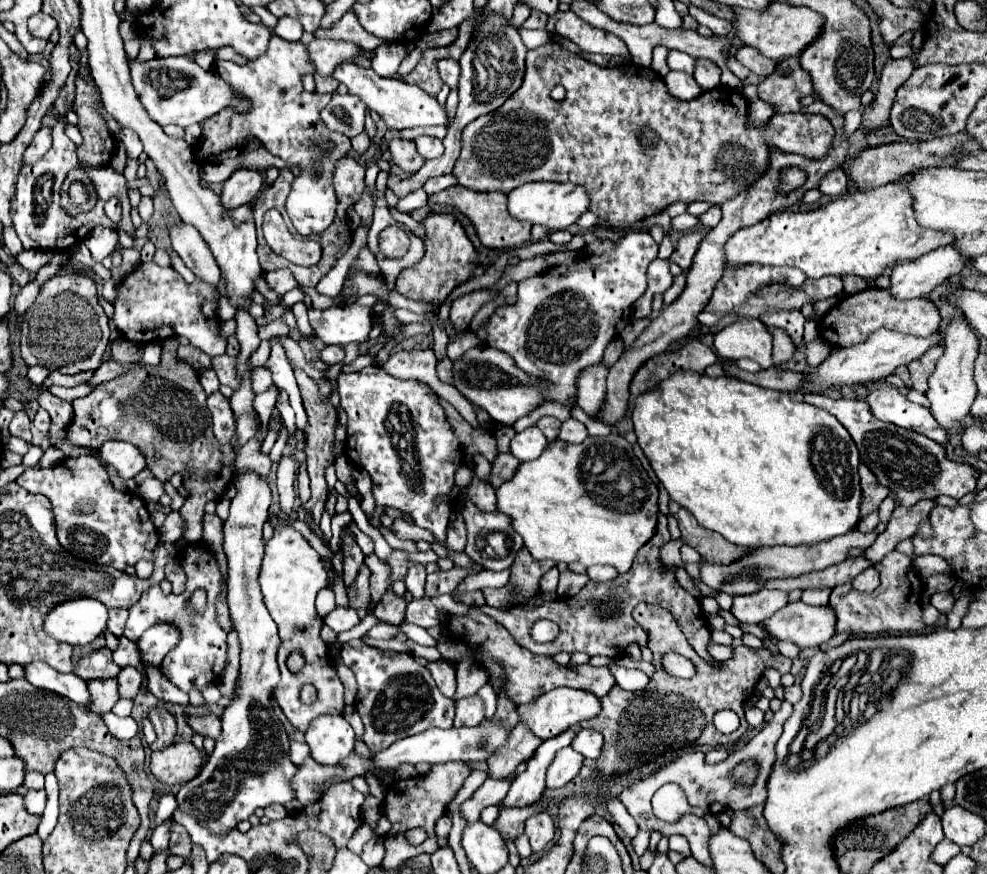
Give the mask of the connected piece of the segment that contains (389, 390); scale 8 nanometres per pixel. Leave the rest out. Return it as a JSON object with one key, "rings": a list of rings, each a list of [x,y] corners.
{"rings":[[[367,366],[359,372],[353,374],[339,374],[337,378],[339,384],[339,396],[341,396],[341,406],[347,412],[347,456],[357,462],[363,470],[369,472],[373,480],[373,494],[377,498],[377,508],[375,516],[371,520],[371,526],[379,526],[381,520],[381,508],[383,506],[393,506],[403,512],[409,512],[415,518],[415,524],[431,530],[435,534],[437,544],[445,546],[447,558],[453,562],[453,566],[459,568],[469,568],[473,560],[465,556],[463,552],[453,552],[447,548],[447,528],[449,516],[455,510],[453,504],[439,502],[441,496],[449,494],[453,486],[453,474],[457,466],[463,464],[463,450],[453,434],[453,428],[449,426],[443,408],[437,404],[437,396],[431,392],[431,388],[419,380],[399,380],[391,374],[387,374],[379,366]]]}

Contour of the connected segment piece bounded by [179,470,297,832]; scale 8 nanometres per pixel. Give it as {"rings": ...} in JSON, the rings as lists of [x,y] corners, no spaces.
{"rings":[[[243,470],[243,472],[237,472],[235,480],[233,480],[233,486],[235,486],[235,498],[231,500],[231,512],[229,512],[229,518],[225,520],[225,526],[223,526],[223,532],[225,532],[225,542],[223,542],[223,548],[225,548],[225,554],[227,554],[227,576],[229,576],[229,594],[227,594],[227,604],[229,604],[229,612],[231,612],[231,618],[235,622],[235,628],[239,632],[239,642],[241,642],[241,668],[239,668],[239,680],[237,680],[237,698],[225,708],[223,716],[221,716],[221,724],[223,724],[223,732],[221,736],[217,738],[217,744],[215,744],[215,750],[213,754],[209,756],[209,762],[205,764],[203,772],[193,780],[193,786],[189,784],[187,786],[187,802],[181,802],[179,798],[179,806],[185,810],[185,812],[193,812],[193,816],[197,816],[209,830],[213,832],[227,832],[229,828],[233,828],[237,822],[241,820],[247,820],[257,808],[263,808],[263,806],[269,806],[269,804],[289,804],[295,800],[295,792],[293,792],[293,786],[291,786],[291,778],[295,776],[297,772],[297,766],[291,762],[289,758],[289,732],[287,732],[287,726],[283,724],[283,720],[279,720],[279,716],[273,712],[273,702],[271,702],[271,696],[269,692],[273,690],[273,686],[277,686],[277,680],[279,680],[279,668],[277,668],[277,648],[279,648],[279,636],[277,636],[277,624],[273,622],[271,614],[267,612],[265,604],[263,604],[263,598],[261,598],[261,590],[259,590],[259,582],[257,582],[257,576],[259,576],[259,568],[261,568],[261,560],[263,560],[263,524],[267,522],[269,518],[269,506],[271,506],[271,488],[269,484],[253,470]]]}

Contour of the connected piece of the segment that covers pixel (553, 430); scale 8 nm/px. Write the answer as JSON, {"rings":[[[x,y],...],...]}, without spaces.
{"rings":[[[545,416],[545,418],[541,418],[541,420],[537,422],[537,428],[547,436],[549,442],[553,442],[553,440],[557,440],[557,436],[559,436],[561,422],[559,422],[557,418],[553,418],[553,416]]]}

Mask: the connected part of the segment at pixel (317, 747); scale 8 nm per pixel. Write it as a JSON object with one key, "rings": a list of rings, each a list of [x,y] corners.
{"rings":[[[323,714],[309,724],[305,742],[315,762],[333,766],[353,752],[355,732],[341,714]]]}

